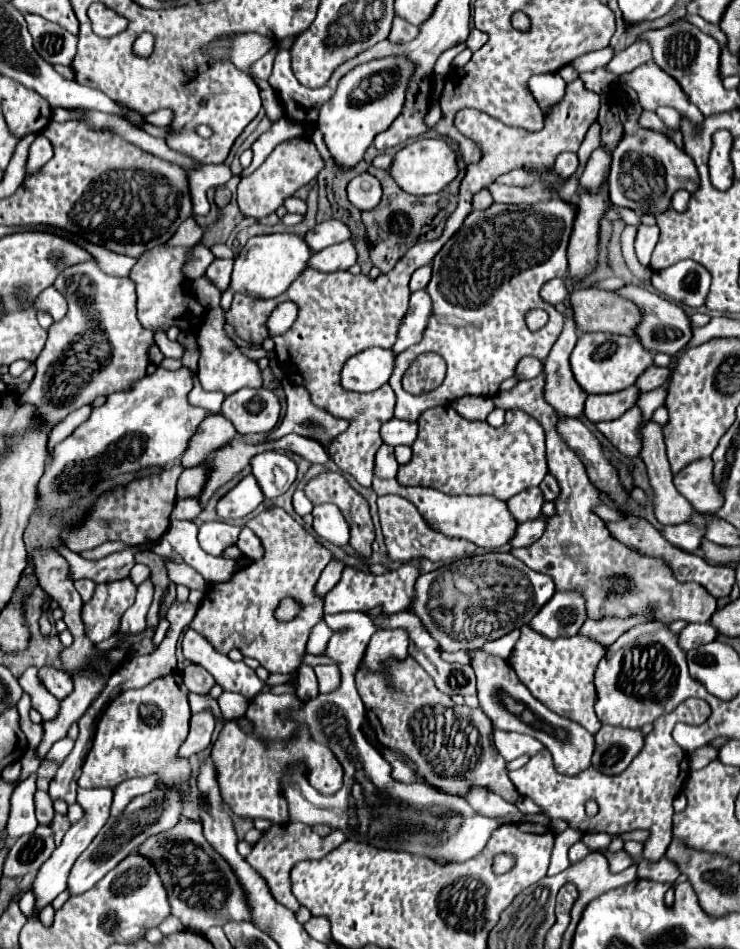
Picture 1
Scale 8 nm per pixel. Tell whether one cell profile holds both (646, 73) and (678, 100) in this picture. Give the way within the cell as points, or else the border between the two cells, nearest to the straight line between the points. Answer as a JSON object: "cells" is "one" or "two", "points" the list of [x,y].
{"cells":"one","points":[[658,83]]}

